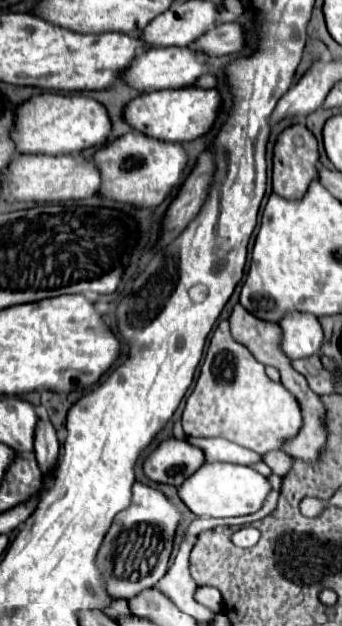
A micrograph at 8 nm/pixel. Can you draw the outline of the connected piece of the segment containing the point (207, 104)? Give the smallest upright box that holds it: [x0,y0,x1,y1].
[124,86,220,142]

